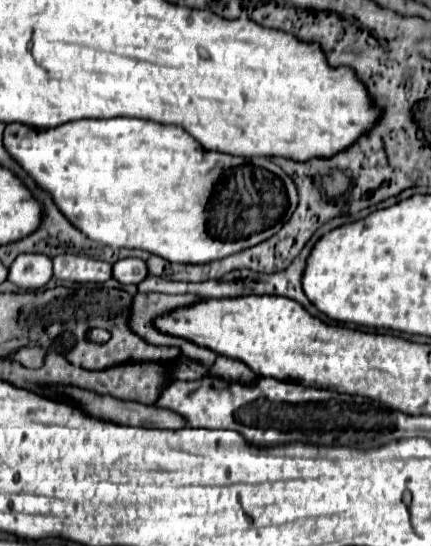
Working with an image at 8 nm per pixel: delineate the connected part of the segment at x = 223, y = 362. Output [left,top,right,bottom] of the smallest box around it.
[208,357,258,383]

